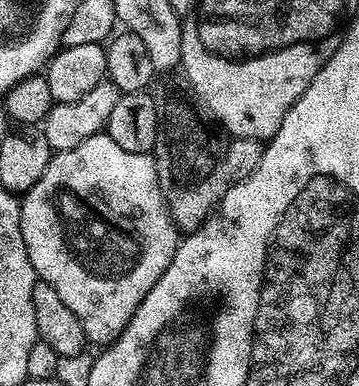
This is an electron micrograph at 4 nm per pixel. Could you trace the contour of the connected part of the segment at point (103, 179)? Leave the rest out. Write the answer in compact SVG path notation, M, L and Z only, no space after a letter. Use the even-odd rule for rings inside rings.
M105 134L93 136L80 142L80 146L76 146L72 150L54 152L48 162L48 170L44 170L44 174L40 174L40 182L36 182L36 186L29 188L21 197L20 207L22 209L24 246L28 250L28 258L34 267L35 277L52 290L56 290L56 294L60 294L60 298L64 301L64 306L68 306L68 310L72 310L72 314L76 314L76 318L80 318L80 326L84 326L84 334L91 345L105 346L111 344L116 338L120 338L120 334L128 326L132 314L136 314L140 302L144 302L148 290L152 290L152 286L156 286L160 274L164 274L164 270L168 270L180 243L178 227L172 222L160 194L153 155L132 154L132 150L124 150L121 146L116 146L116 142L112 142L112 138Z

